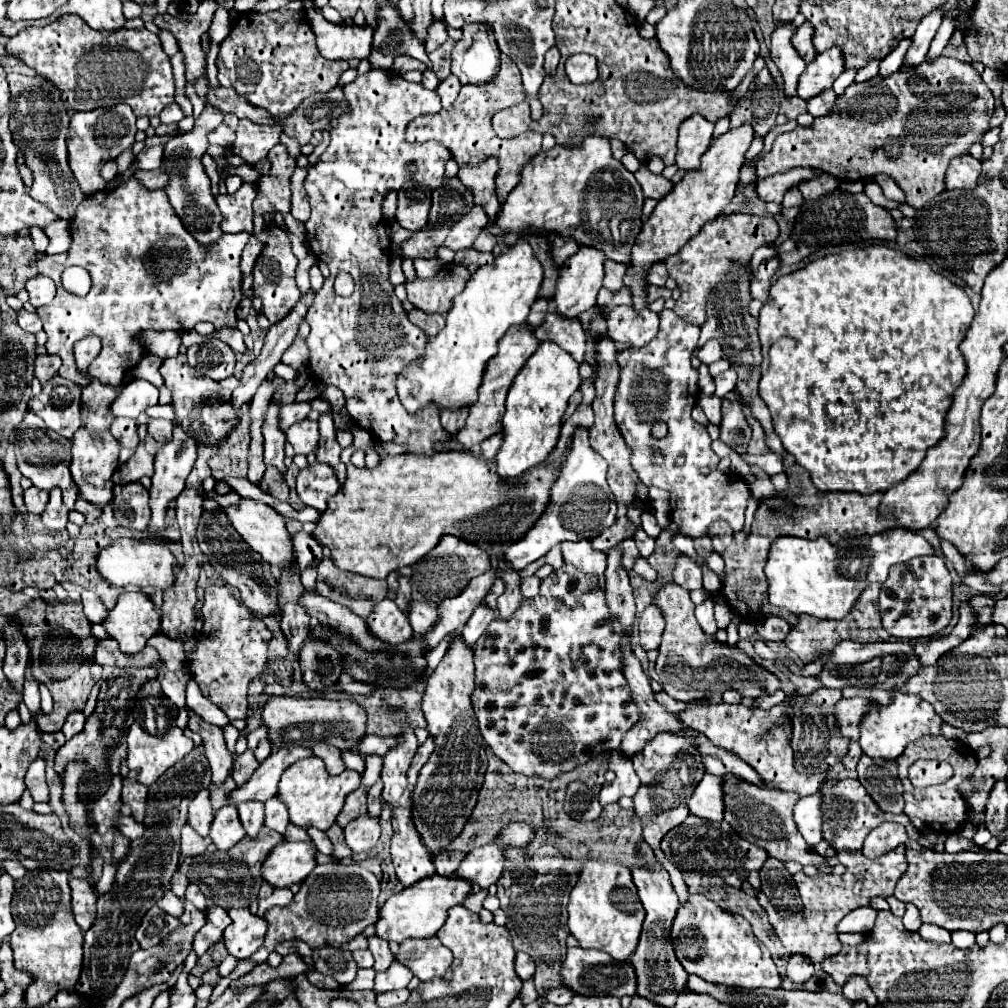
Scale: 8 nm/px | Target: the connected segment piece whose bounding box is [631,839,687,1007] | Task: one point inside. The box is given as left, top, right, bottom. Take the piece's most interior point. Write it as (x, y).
(660, 976)

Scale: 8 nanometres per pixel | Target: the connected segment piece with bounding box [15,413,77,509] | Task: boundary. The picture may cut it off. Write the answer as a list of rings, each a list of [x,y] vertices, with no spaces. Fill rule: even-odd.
[[[27,413],[25,419],[19,423],[19,433],[15,439],[15,455],[17,455],[19,471],[27,479],[31,479],[35,487],[47,489],[47,491],[51,491],[53,487],[59,487],[63,491],[63,501],[67,509],[73,509],[77,499],[77,485],[73,485],[73,479],[69,473],[71,443],[67,439],[51,439],[45,423],[35,413]]]

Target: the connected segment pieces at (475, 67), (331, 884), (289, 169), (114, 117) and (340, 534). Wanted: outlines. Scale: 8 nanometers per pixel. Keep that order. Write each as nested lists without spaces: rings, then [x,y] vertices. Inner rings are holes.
[[[485,23],[463,27],[467,41],[457,41],[451,53],[451,73],[461,83],[487,83],[499,69],[499,47],[493,29]],[[475,31],[475,33],[473,33]]]
[[[327,863],[317,865],[313,873],[303,881],[301,891],[287,907],[271,907],[265,913],[269,923],[263,949],[267,953],[275,951],[277,945],[285,941],[305,941],[311,949],[321,949],[321,945],[343,945],[357,937],[365,927],[379,919],[379,881],[377,877],[359,867],[357,863]]]
[[[275,145],[267,161],[271,163],[269,175],[261,175],[257,181],[257,197],[253,201],[253,211],[255,215],[271,215],[275,213],[287,215],[291,211],[291,189],[289,189],[289,179],[295,171],[295,159],[289,157],[285,145]]]
[[[115,105],[109,109],[93,109],[93,111],[77,111],[71,117],[71,127],[67,135],[67,149],[69,149],[69,167],[79,183],[79,187],[86,196],[105,189],[105,181],[101,179],[99,171],[107,161],[113,161],[121,155],[127,147],[135,143],[135,115],[129,105]]]
[[[358,425],[350,428],[353,434],[353,443],[341,452],[341,460],[347,467],[347,479],[341,485],[339,493],[331,497],[327,503],[327,511],[321,515],[315,539],[331,551],[333,563],[343,571],[361,573],[373,579],[385,579],[391,571],[417,563],[423,555],[435,549],[441,535],[455,535],[469,543],[475,543],[483,551],[499,553],[499,549],[507,549],[515,541],[519,541],[545,513],[551,497],[553,481],[557,481],[557,473],[561,471],[563,461],[555,461],[549,467],[533,467],[525,471],[521,477],[501,479],[497,475],[495,461],[485,461],[483,457],[471,451],[441,451],[433,457],[415,457],[415,455],[397,455],[385,457],[375,469],[357,468],[348,458],[348,452],[364,448],[372,444],[372,435]]]

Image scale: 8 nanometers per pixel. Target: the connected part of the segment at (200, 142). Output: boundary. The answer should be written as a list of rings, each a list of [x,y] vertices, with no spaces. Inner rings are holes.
[[[207,105],[201,113],[201,117],[195,121],[193,131],[171,137],[165,145],[165,155],[163,155],[163,169],[165,173],[169,173],[169,185],[165,185],[165,193],[169,197],[169,203],[173,205],[177,217],[183,221],[185,229],[197,239],[201,241],[201,245],[209,245],[215,243],[221,237],[221,213],[215,205],[213,193],[211,193],[211,183],[209,177],[205,173],[205,167],[201,163],[203,153],[209,147],[207,135],[219,127],[223,123],[223,113],[219,113],[215,107]]]

